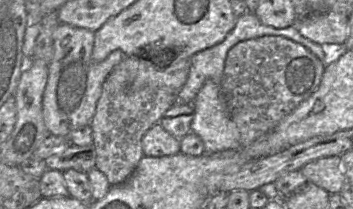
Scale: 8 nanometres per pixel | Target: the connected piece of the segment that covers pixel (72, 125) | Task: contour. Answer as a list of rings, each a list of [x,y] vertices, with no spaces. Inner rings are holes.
[[[59,24],[53,32],[53,57],[48,65],[48,80],[42,97],[43,120],[50,135],[67,137],[71,131],[90,125],[107,76],[125,57],[122,51],[115,50],[103,61],[94,62],[91,59],[94,37],[95,32],[91,30],[66,24]]]

